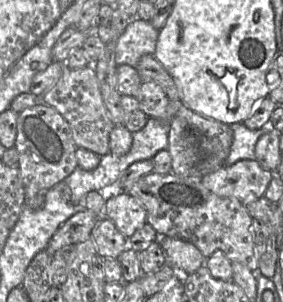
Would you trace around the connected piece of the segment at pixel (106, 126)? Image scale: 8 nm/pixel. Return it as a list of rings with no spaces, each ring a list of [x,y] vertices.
[[[93,65],[64,71],[57,84],[43,95],[42,101],[56,109],[68,122],[77,148],[88,149],[99,156],[110,153],[109,137],[115,124],[104,104]]]

